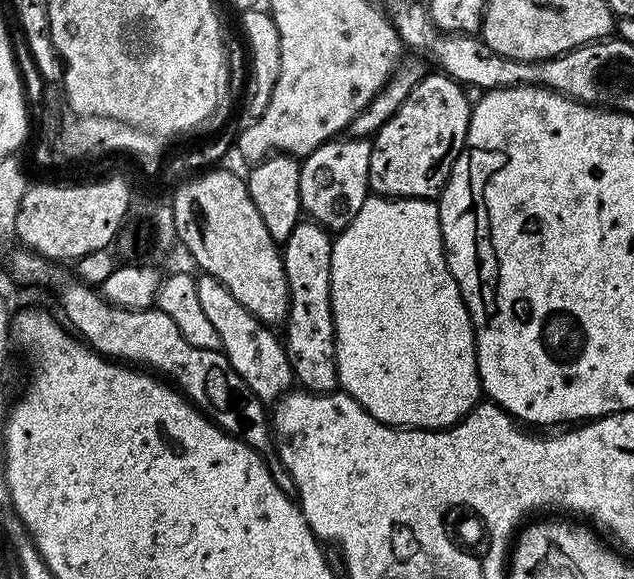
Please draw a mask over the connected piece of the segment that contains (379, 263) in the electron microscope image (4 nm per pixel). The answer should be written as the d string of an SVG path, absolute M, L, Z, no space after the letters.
M366 198L355 220L333 238L329 283L337 333L337 381L375 420L398 428L447 430L482 401L473 321L445 262L436 201Z

